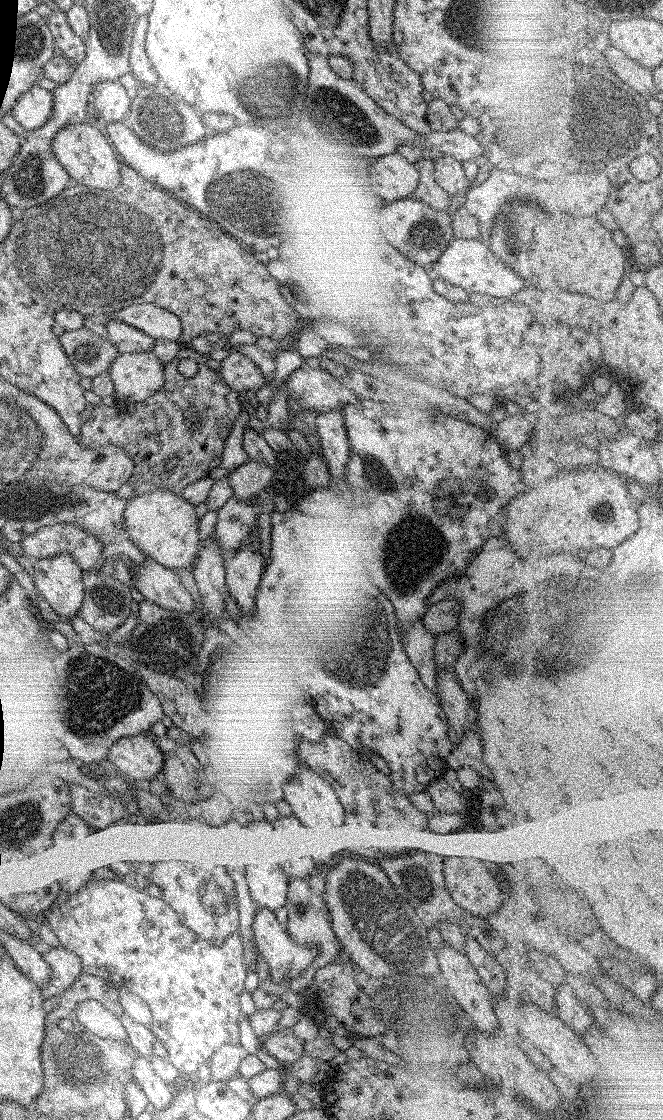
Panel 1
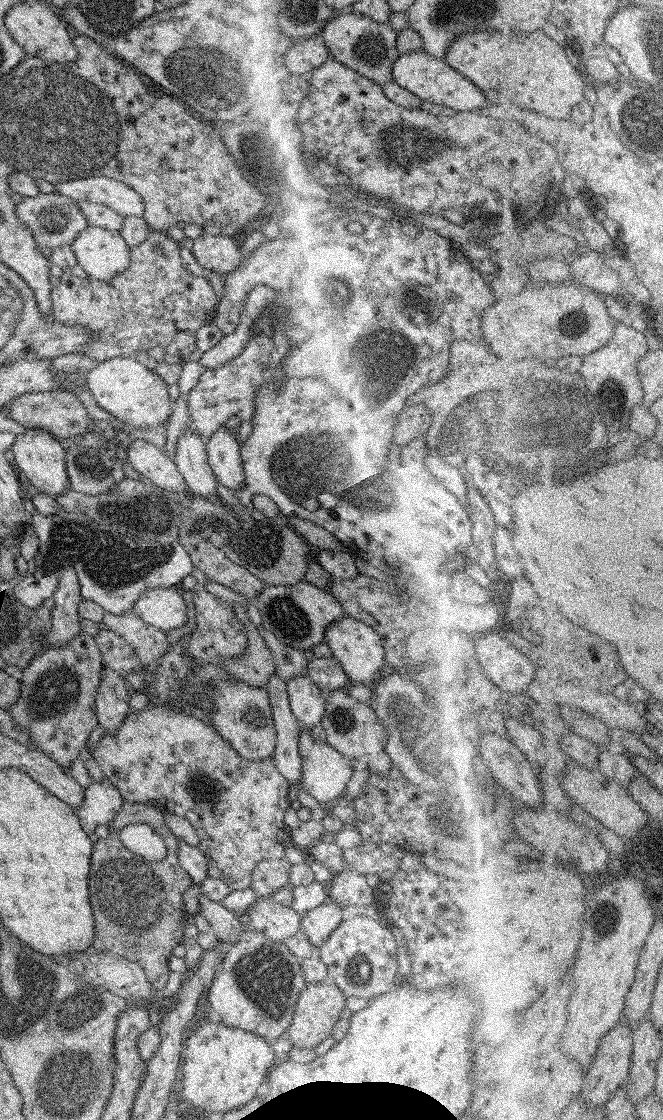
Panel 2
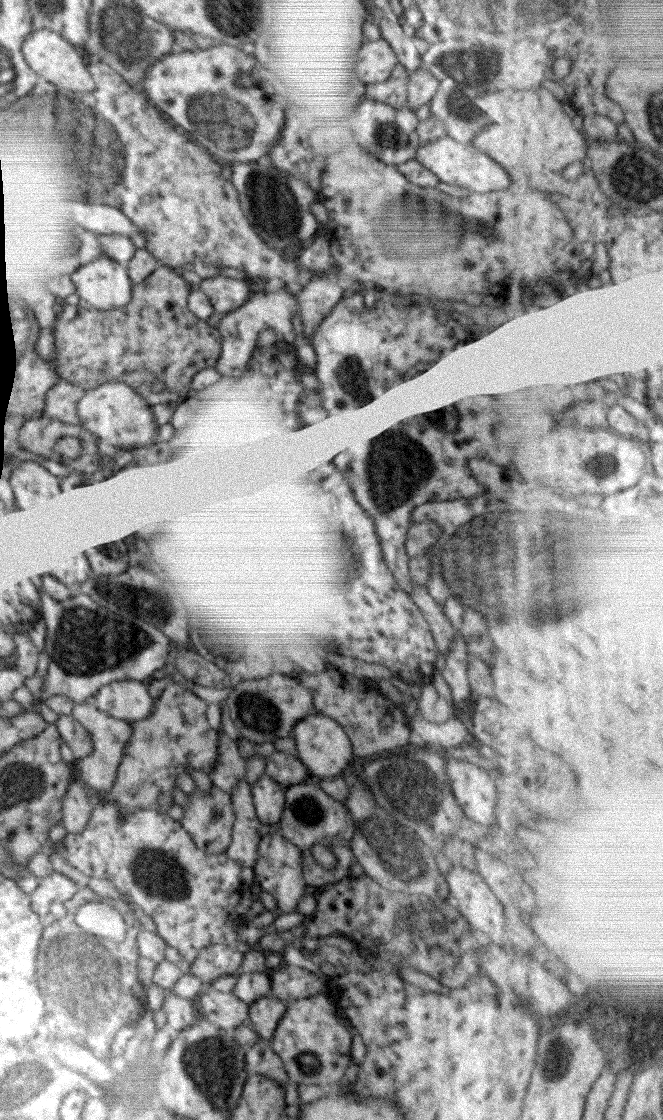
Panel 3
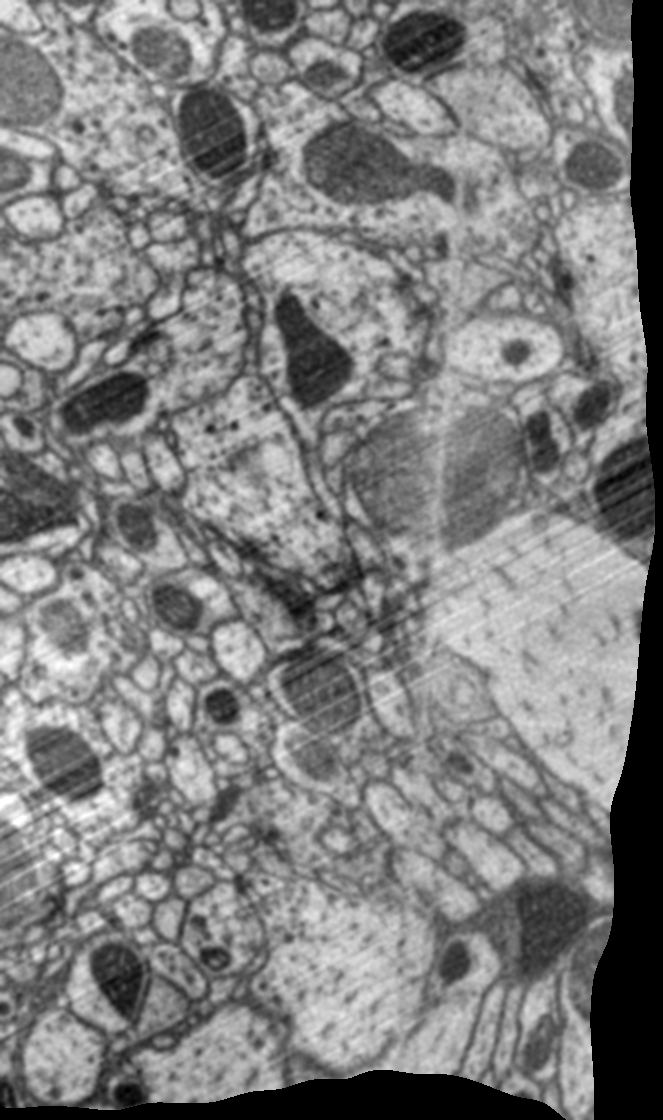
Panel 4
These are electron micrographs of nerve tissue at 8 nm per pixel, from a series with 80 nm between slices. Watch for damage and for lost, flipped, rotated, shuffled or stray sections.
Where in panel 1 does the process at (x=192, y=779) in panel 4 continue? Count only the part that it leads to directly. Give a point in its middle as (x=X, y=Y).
(x=287, y=961)

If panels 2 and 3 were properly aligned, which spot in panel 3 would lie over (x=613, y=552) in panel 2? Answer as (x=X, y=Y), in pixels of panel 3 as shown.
(x=581, y=675)

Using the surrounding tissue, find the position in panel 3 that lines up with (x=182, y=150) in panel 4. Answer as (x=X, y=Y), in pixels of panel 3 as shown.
(x=242, y=221)

